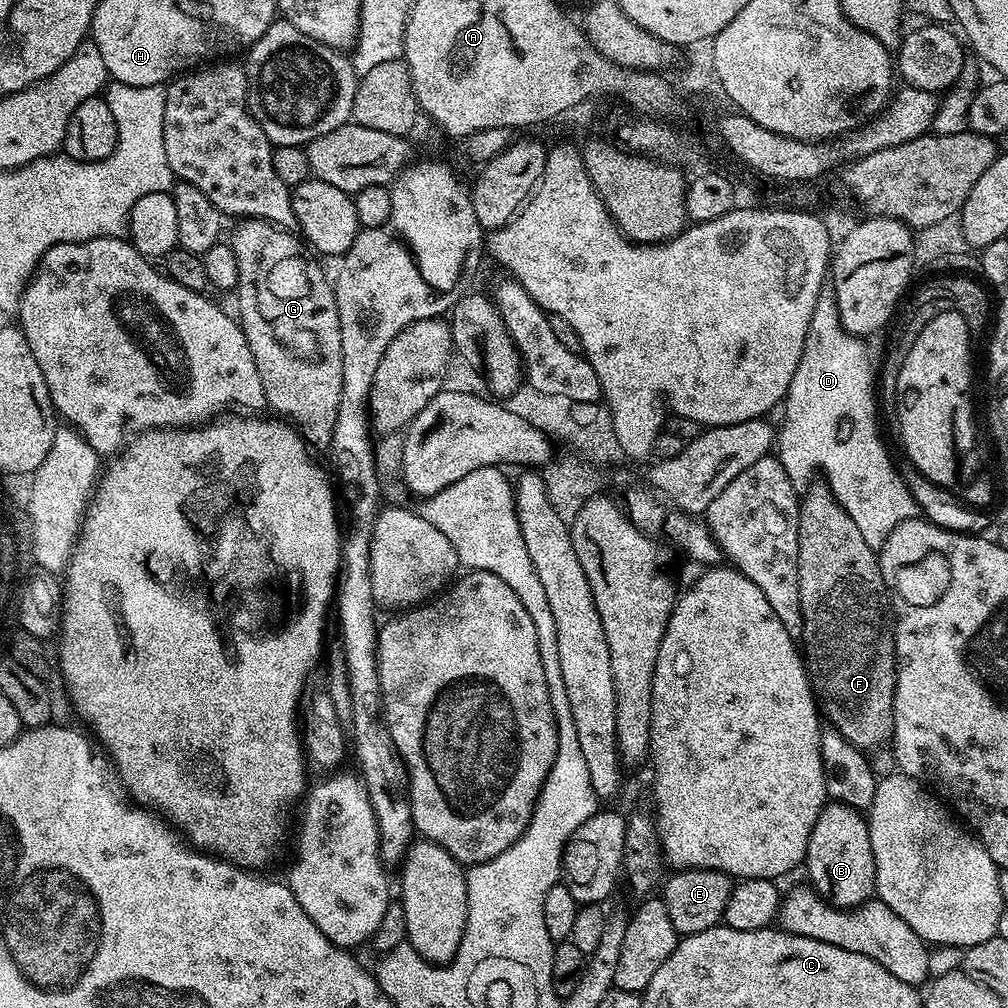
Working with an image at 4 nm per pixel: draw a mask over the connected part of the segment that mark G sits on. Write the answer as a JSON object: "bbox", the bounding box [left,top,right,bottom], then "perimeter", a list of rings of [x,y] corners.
{"bbox":[230,218,342,449],"perimeter":[[[244,218],[237,224],[240,225],[230,237],[232,249],[238,258],[238,282],[234,297],[240,303],[238,319],[246,334],[250,354],[254,354],[258,378],[262,378],[267,407],[272,407],[280,415],[277,417],[295,425],[313,449],[327,449],[332,443],[334,424],[342,402],[342,330],[338,322],[333,281],[329,273],[327,276],[320,269],[321,261],[309,251],[305,241],[295,231],[279,228],[268,220]]]}

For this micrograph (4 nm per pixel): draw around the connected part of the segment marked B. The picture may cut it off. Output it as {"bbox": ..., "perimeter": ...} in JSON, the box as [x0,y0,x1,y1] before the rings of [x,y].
{"bbox":[807,803,876,910],"perimeter":[[[825,803],[810,834],[807,868],[808,876],[812,879],[811,887],[827,904],[832,904],[835,908],[851,910],[873,899],[876,890],[876,871],[867,819],[857,809],[845,804]]]}

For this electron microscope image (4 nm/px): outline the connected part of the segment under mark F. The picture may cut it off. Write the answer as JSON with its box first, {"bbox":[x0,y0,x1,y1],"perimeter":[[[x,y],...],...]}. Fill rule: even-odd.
{"bbox":[798,485,896,750],"perimeter":[[[811,485],[808,494],[801,499],[800,518],[798,522],[798,562],[800,569],[798,570],[798,590],[802,598],[802,634],[799,639],[802,641],[802,655],[804,663],[808,669],[808,678],[812,686],[812,691],[819,697],[819,705],[822,707],[823,715],[826,717],[827,723],[836,731],[842,734],[842,738],[846,738],[853,746],[861,750],[869,750],[868,748],[880,748],[889,743],[892,738],[892,727],[894,726],[894,690],[896,689],[896,634],[894,631],[894,617],[890,607],[888,598],[888,587],[880,573],[880,557],[877,549],[872,548],[866,542],[866,538],[862,538],[862,530],[858,530],[858,526],[854,526],[854,518],[850,518],[850,514],[846,514],[845,508],[834,499],[833,494],[829,491],[827,485],[820,486]],[[828,556],[848,556],[844,560],[844,564],[848,569],[845,572],[831,572],[828,567],[831,566],[832,560]]]}

